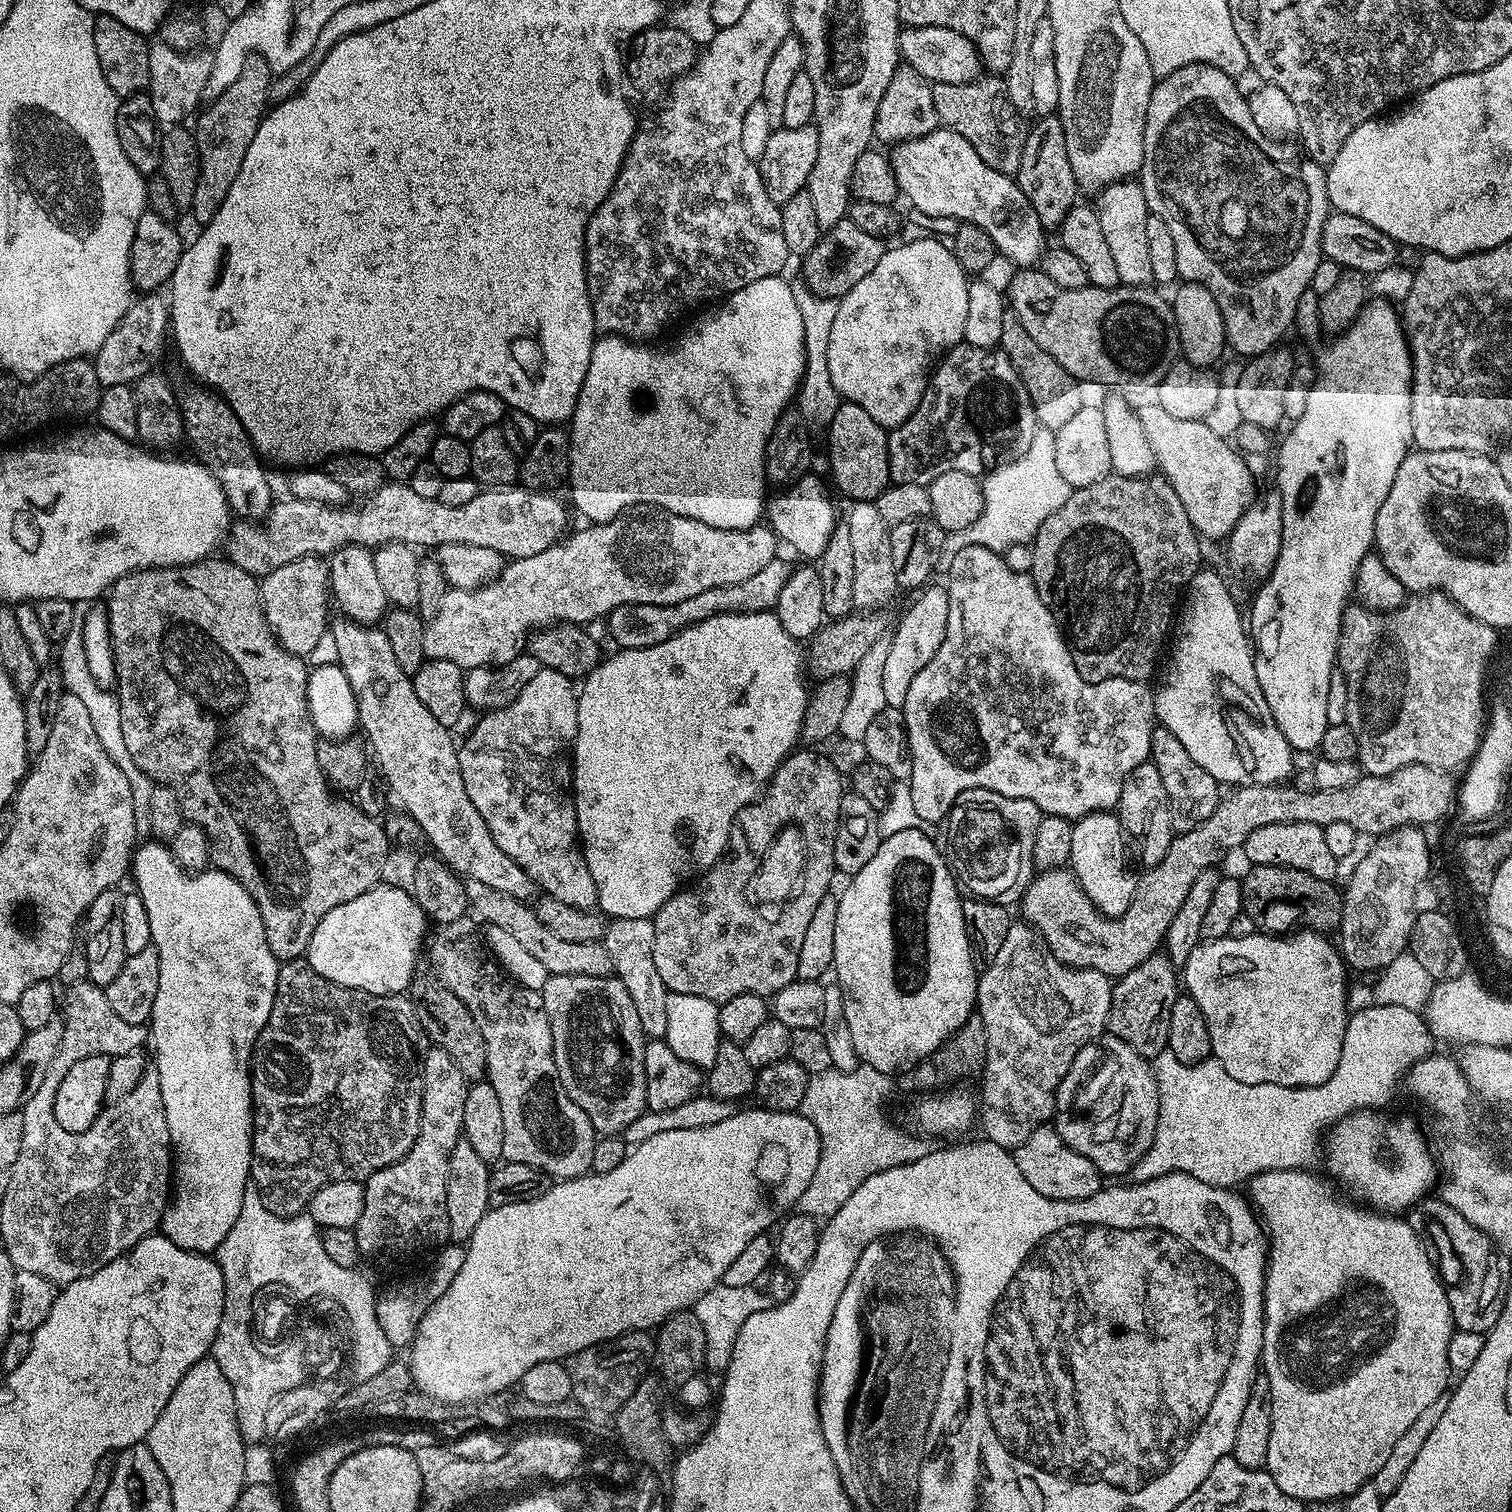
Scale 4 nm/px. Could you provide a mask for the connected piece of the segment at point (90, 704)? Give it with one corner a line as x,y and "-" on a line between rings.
79,626
72,628
70,634
66,634
66,638
59,641
58,660
59,656
58,669
64,679
65,693
78,698
86,706
86,711
90,714
90,723
94,725
94,731
98,733
98,742
102,742
106,754
110,754
110,758
118,766
118,770
122,770
122,774
126,774
126,782
130,782
130,794
134,794
134,826
137,837
151,837
150,794
154,787
153,781
149,780
145,772
138,770
134,758
130,758
130,750
126,750
126,742
122,738
120,701
113,691
108,692
110,690
100,684
94,678
94,674
90,674
90,665
86,663
86,646
82,646
82,630

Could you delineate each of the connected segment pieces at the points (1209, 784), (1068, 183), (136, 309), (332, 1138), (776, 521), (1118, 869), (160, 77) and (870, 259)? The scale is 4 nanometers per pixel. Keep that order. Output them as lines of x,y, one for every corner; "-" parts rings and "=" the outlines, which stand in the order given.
1163,726
1152,729
1150,762
1158,766
1158,775
1166,785
1173,833
1194,830
1194,826
1206,822
1206,818
1214,814
1222,799
1221,785
1210,774
1206,774
1206,770
1202,770
1202,766
1198,766
1194,758
1190,758
1189,752
1182,747
1182,742
1178,742
1178,738
1174,738
1174,734
1170,734
1170,730
1166,730
=
1059,115
1039,117
1037,124
1027,129
1028,137
1022,150
1022,162
1015,174
1015,182
1030,198
1030,206
1034,206
1034,214
1038,214
1038,222
1042,222
1045,230
1059,229
1066,214
1077,203
1078,185
1074,178
1074,170
1070,170
1070,157
1066,154
1066,134
1062,130
=
144,294
133,299
118,326
96,351
94,363
98,382
104,388
126,384
135,385
146,373
153,371
164,352
164,336
170,332
170,304
160,294
=
307,959
285,960
278,970
278,986
274,990
274,1006
270,1010
270,1018
266,1022
266,1026
258,1034
256,1044
252,1047
252,1059
250,1061
250,1075
252,1078
252,1170
250,1173
251,1183
256,1185
260,1191
261,1201
276,1216
299,1216
307,1209
310,1198
318,1190
322,1190
322,1186
326,1186
330,1182
342,1182
343,1180
359,1180
361,1182
367,1180
370,1174
374,1174
378,1170
382,1170
386,1166
396,1164
402,1159
406,1153
414,1146
414,1142
420,1133
420,1119
422,1118
422,1090
424,1089
424,1054
426,1051
426,1037
422,1026
416,1017
416,1011
412,1005
411,999
407,995
397,994
394,996
383,996
382,994
370,994
362,990
354,990
346,986
338,986
338,982
330,982
330,978
322,978
322,974
318,974
313,970
307,962
=
813,474
801,476
797,482
787,485
786,490
780,492
776,497
769,499
766,504
766,520
773,532
781,541
784,540
800,556
805,556
805,561
812,562
820,557
822,550
826,550
826,542
830,542
830,534
834,534
838,517
836,517
836,508
832,505
832,500
828,497
828,492
824,489
824,484
=
1115,811
1092,812
1075,821
1074,834
1070,838
1070,871
1086,890
1086,898
1104,916
1121,916
1130,910
1130,902
1136,893
1137,873
1128,869
1128,844
1124,827
=
156,42
149,47
148,57
150,78
146,92
152,98
156,121
161,126
183,125
187,121
184,119
188,115
191,117
201,107
204,87
210,78
213,53
208,50
197,50
185,54
178,50
170,50
170,46
=
845,218
827,229
814,248
803,257
803,283
815,295
839,298
858,286
858,282
862,282
862,278
866,278
866,274
878,266
878,258
882,258
884,251
886,244
881,237
866,234
866,230
854,226
852,220

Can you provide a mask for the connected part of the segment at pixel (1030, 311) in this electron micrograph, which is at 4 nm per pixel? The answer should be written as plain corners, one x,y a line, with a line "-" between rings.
1020,270
1006,291
1010,311
1026,326
1026,334
1058,362
1069,374
1081,382
1093,380
1096,384
1117,384
1120,390
1126,388
1155,389
1162,383
1172,364
1180,356
1178,326
1172,313
1172,305
1163,300
1152,286
1117,286
1115,288
1079,288
1070,290
1058,286
1039,270

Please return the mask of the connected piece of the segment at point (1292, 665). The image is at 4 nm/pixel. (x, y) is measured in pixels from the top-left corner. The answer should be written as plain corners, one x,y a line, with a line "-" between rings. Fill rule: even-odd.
1372,298
1365,303
1358,318
1346,331
1335,337
1333,344
1328,344
1320,352
1320,357
1314,360
1314,367
1318,373
1316,383
1310,390
1310,398
1306,398
1306,410
1302,410
1302,418
1298,418
1291,425
1292,428
1284,436
1284,441
1275,449
1276,452
1276,484
1280,494
1280,501
1284,507
1282,517
1282,546
1278,550
1278,562
1274,562
1274,570
1255,589
1256,597
1252,600
1252,620
1250,616
1250,639
1255,648
1256,673
1258,686
1262,686
1262,694
1266,698
1266,706
1270,706
1270,714
1274,714
1274,722
1278,722
1278,730
1286,738
1286,742
1297,753
1315,753
1322,742
1322,734
1328,729
1326,718
1326,697
1330,692
1330,674
1336,668
1336,651
1340,637
1340,621
1344,616
1344,609
1349,607
1354,596
1356,586
1356,571
1362,558
1369,555
1376,535
1374,522
1378,518
1378,506
1390,494
1390,485
1394,482
1394,474
1398,474
1398,466
1408,456
1412,443
1412,419
1410,418
1410,402
1412,401
1412,385
1414,383
1414,365
1412,352
1408,347
1408,337
1402,316
1396,312
1386,299

